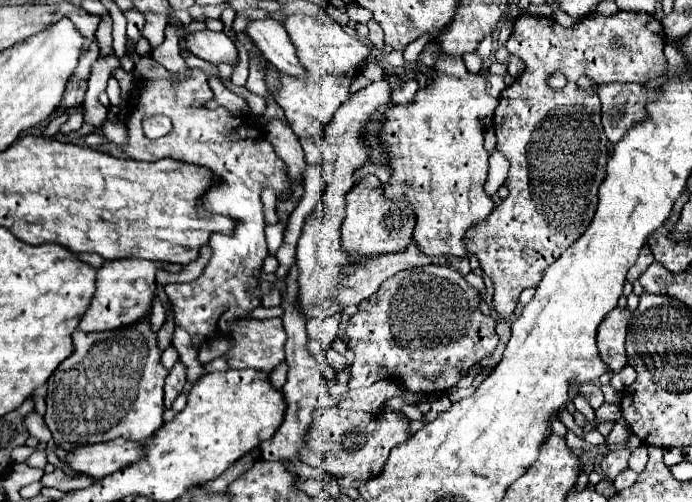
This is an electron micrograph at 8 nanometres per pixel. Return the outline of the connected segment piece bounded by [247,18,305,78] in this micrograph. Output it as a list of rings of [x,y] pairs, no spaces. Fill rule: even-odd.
[[[273,18],[253,20],[247,24],[247,34],[257,42],[259,50],[281,74],[305,78],[305,68],[301,66],[301,62],[297,62],[295,46],[289,42],[285,28],[277,20]]]

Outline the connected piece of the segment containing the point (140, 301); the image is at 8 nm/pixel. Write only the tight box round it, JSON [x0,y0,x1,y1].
[79,260,165,332]

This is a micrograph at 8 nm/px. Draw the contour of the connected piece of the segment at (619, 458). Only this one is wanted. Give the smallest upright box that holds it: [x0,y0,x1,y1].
[601,434,643,478]

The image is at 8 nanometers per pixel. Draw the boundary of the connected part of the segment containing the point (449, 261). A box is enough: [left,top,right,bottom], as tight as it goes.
[295,78,471,318]

